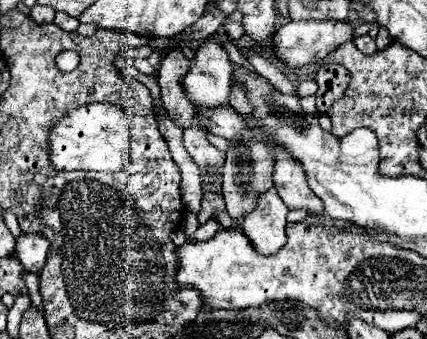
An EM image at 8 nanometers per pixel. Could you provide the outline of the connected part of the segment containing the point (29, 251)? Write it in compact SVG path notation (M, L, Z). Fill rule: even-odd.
M22 235L16 243L16 251L26 271L40 273L48 257L48 239L44 239L42 235Z

